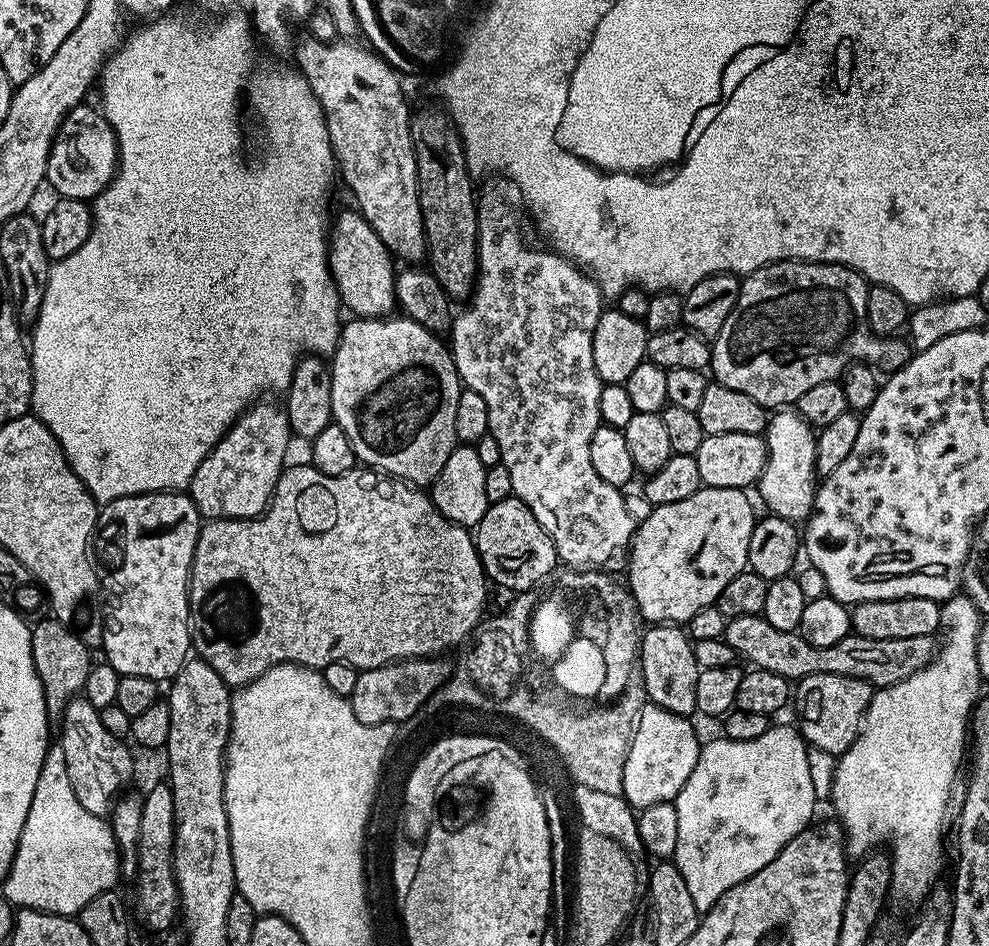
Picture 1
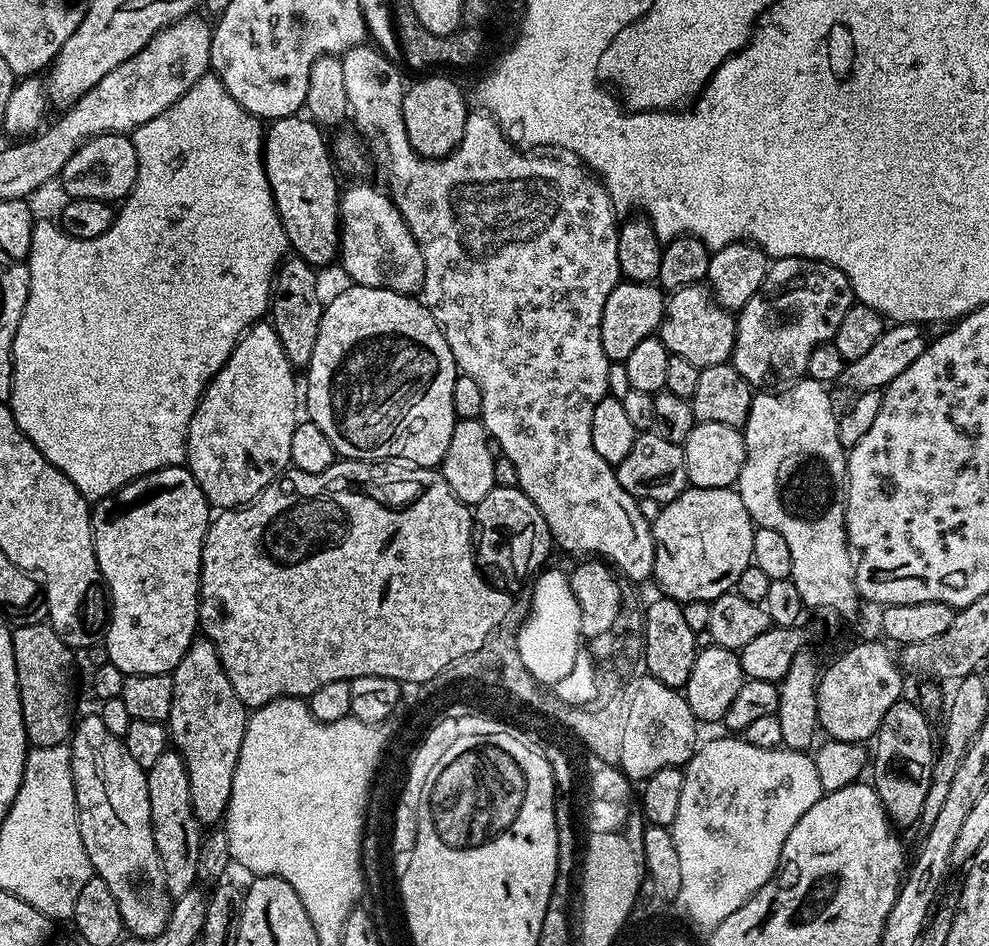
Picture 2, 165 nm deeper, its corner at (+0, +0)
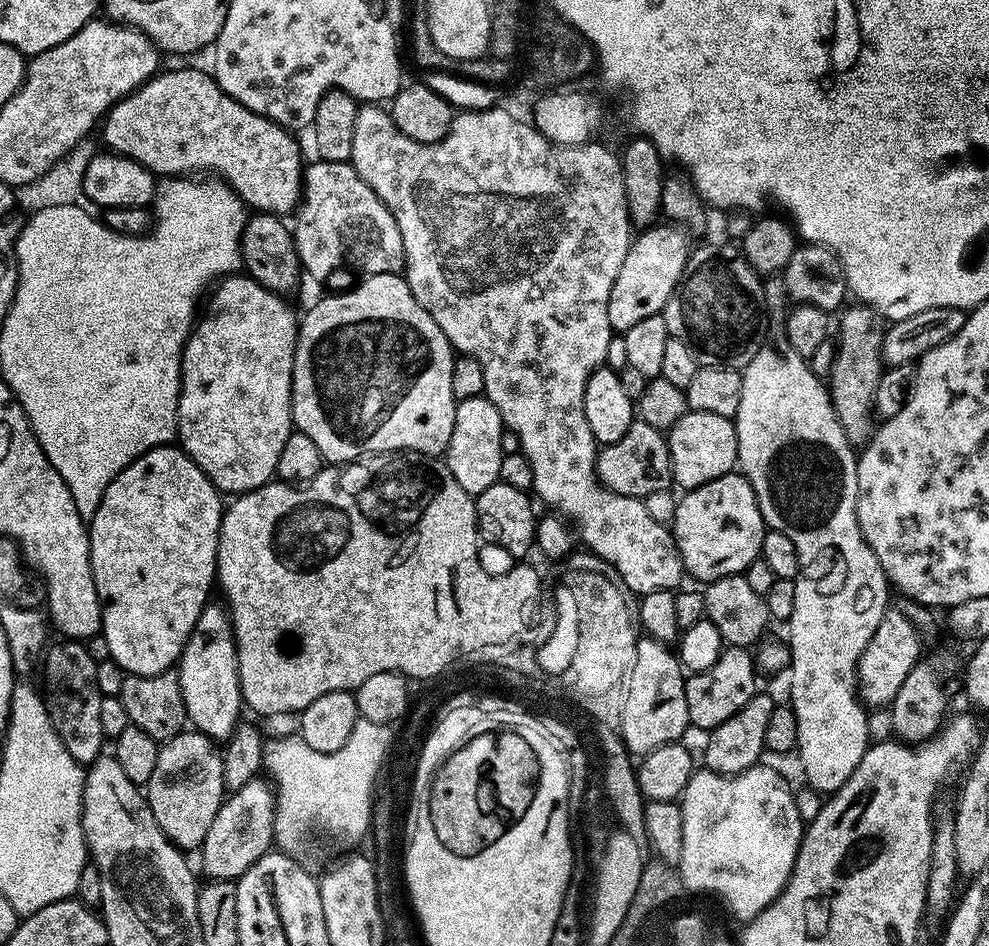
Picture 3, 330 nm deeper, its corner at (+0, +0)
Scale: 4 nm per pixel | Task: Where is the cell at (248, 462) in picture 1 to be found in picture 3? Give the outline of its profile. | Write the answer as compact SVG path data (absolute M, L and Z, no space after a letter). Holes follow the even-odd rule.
M233 274L225 276L211 289L212 301L208 304L208 317L197 319L193 330L188 335L188 341L184 343L182 354L182 366L180 367L180 401L178 402L178 433L179 447L188 453L193 462L198 465L210 478L210 482L221 494L239 494L253 492L255 488L269 483L276 476L278 466L278 454L282 454L282 446L286 446L286 438L294 431L292 423L292 371L294 370L294 350L296 349L296 330L298 316L292 313L292 308L287 304L285 297L279 292L271 292L266 286L262 286L257 280L253 280L247 274Z

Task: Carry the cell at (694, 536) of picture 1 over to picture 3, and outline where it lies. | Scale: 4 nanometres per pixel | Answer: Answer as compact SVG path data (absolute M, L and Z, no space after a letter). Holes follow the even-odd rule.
M733 470L722 478L714 478L714 482L687 489L683 495L676 501L670 531L689 577L711 582L739 576L760 559L766 525L758 498L744 475Z

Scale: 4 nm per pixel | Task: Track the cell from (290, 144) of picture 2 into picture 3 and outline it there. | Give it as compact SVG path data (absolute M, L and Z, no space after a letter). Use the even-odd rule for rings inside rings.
M176 68L173 70L173 72L167 72L167 70L161 71L159 74L152 77L152 79L148 80L141 88L136 88L134 91L130 93L129 96L123 96L120 101L118 101L115 106L108 109L106 115L103 117L102 120L102 128L104 124L104 144L109 153L118 155L118 156L128 156L131 158L131 160L137 160L142 167L147 168L149 172L155 174L157 177L160 178L184 178L187 177L189 174L215 174L219 179L223 180L224 183L229 184L233 190L235 190L238 195L240 196L240 199L244 201L245 205L249 209L255 210L257 213L260 214L285 214L284 212L291 213L293 209L299 205L300 197L302 195L302 177L304 175L304 170L306 167L305 161L300 161L300 144L298 141L295 140L293 133L289 131L287 128L283 128L282 125L276 124L273 120L270 118L266 118L262 114L254 114L254 110L250 110L246 106L242 106L239 104L238 101L236 101L234 98L230 98L223 90L219 88L219 86L216 84L216 78L215 75L209 74L208 76L204 72L199 72L196 68Z

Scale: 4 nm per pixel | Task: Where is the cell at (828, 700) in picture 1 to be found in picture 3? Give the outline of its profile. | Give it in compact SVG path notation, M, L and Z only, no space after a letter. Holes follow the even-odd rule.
M894 610L885 612L882 622L878 622L878 630L874 630L874 638L870 638L856 667L858 695L869 709L889 707L901 689L902 682L906 681L906 676L921 661L920 648L922 648L920 636L915 632L914 626L906 620L906 614L898 614Z

